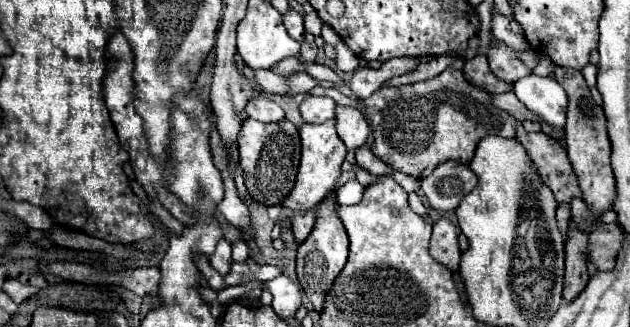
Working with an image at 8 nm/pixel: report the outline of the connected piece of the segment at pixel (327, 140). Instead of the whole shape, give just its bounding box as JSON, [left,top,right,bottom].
[283,120,347,210]

